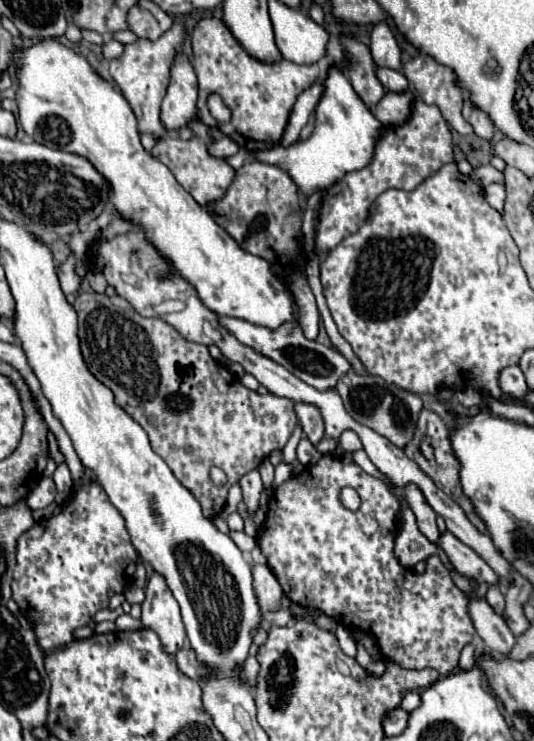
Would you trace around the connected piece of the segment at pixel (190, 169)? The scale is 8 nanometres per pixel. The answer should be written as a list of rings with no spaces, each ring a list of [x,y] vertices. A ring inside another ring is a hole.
[[[193,120],[187,126],[193,130],[193,138],[189,138],[189,140],[179,140],[175,136],[161,138],[153,146],[151,156],[157,158],[159,162],[163,162],[171,170],[175,180],[193,198],[221,198],[225,194],[225,190],[229,188],[229,184],[233,182],[233,178],[235,178],[235,170],[223,158],[215,158],[215,156],[209,154],[207,146],[213,142],[213,138],[209,134],[209,128],[201,120]]]

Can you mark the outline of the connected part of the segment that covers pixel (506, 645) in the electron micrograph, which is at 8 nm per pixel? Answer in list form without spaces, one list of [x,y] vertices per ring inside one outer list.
[[[469,596],[467,612],[471,614],[471,622],[473,622],[477,634],[483,638],[483,642],[487,644],[487,648],[491,652],[501,652],[501,654],[511,652],[511,648],[515,644],[515,636],[511,634],[503,616],[495,614],[495,610],[491,610],[491,606],[485,598]]]

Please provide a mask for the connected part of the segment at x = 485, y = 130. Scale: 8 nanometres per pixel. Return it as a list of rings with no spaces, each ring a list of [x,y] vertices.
[[[465,100],[463,118],[473,126],[473,132],[475,132],[479,138],[485,138],[485,140],[491,140],[491,138],[493,138],[495,128],[493,128],[489,116],[487,116],[485,112],[481,112],[481,110],[475,110],[469,100]]]

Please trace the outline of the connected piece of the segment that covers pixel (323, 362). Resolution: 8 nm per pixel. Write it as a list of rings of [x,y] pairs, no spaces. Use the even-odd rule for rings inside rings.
[[[221,316],[219,318],[221,324],[245,346],[251,346],[255,348],[257,352],[269,356],[271,360],[279,362],[281,366],[285,366],[287,370],[291,370],[297,378],[301,378],[303,382],[315,386],[315,390],[333,390],[339,376],[343,376],[345,372],[351,370],[351,364],[331,346],[323,346],[319,344],[317,340],[307,340],[303,336],[303,330],[299,330],[297,324],[283,324],[279,330],[271,332],[263,326],[255,326],[255,324],[249,324],[245,320],[239,320],[239,318],[227,318],[227,316]]]

